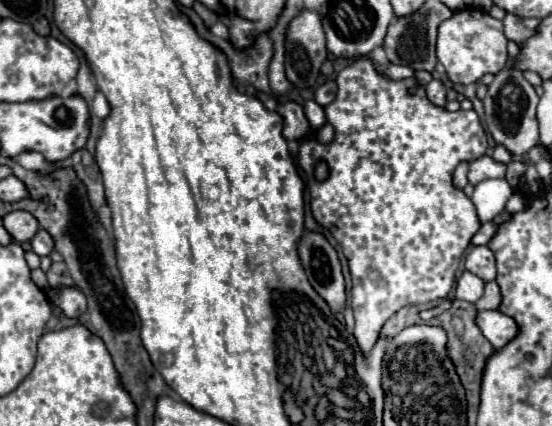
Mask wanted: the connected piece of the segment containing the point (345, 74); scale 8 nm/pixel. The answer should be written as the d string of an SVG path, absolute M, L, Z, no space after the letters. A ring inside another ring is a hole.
M360 58L346 66L338 74L336 84L336 100L324 108L326 120L336 130L336 138L330 144L318 144L316 140L302 142L298 164L308 180L314 220L336 238L348 258L352 274L350 308L356 318L354 336L362 356L368 356L384 322L394 312L404 306L444 300L452 290L460 258L480 228L476 206L462 190L452 186L452 172L460 162L472 162L484 156L488 138L474 110L446 112L430 104L422 88L410 94L410 88L416 86L414 78L388 80L374 70L372 60ZM320 162L326 162L330 170L322 182L314 176L314 168Z

